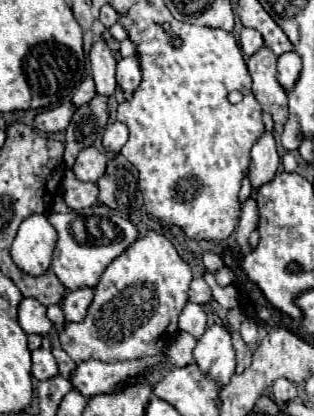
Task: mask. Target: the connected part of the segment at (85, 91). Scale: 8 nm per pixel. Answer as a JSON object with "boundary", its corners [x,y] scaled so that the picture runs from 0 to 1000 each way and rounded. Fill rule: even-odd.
{"boundary":[[[274,188],[255,207],[248,207],[248,216],[242,216],[242,226],[229,231],[229,250],[248,260],[248,255],[261,255],[261,250],[280,250],[293,236],[306,231],[306,212],[299,212],[299,192],[293,188]]]}

